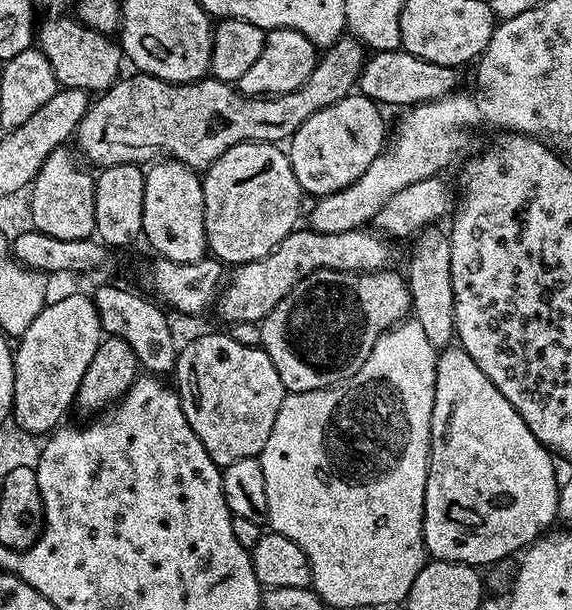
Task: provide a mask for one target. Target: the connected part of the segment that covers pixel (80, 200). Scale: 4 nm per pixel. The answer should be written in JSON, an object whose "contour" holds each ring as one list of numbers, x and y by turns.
{"contour":[[62,147,51,151,51,155,43,163,33,181,30,195,33,228,43,235,51,235,55,239,90,240,94,236,95,223,95,177,82,162,72,148]]}

